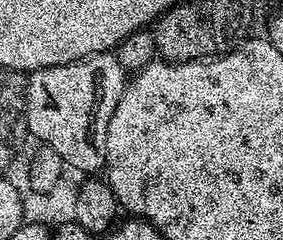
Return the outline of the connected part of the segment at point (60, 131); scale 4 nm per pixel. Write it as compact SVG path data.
M96 52L83 60L28 73L25 88L28 135L55 150L70 169L97 174L105 167L107 126L127 83L127 74L113 52Z

